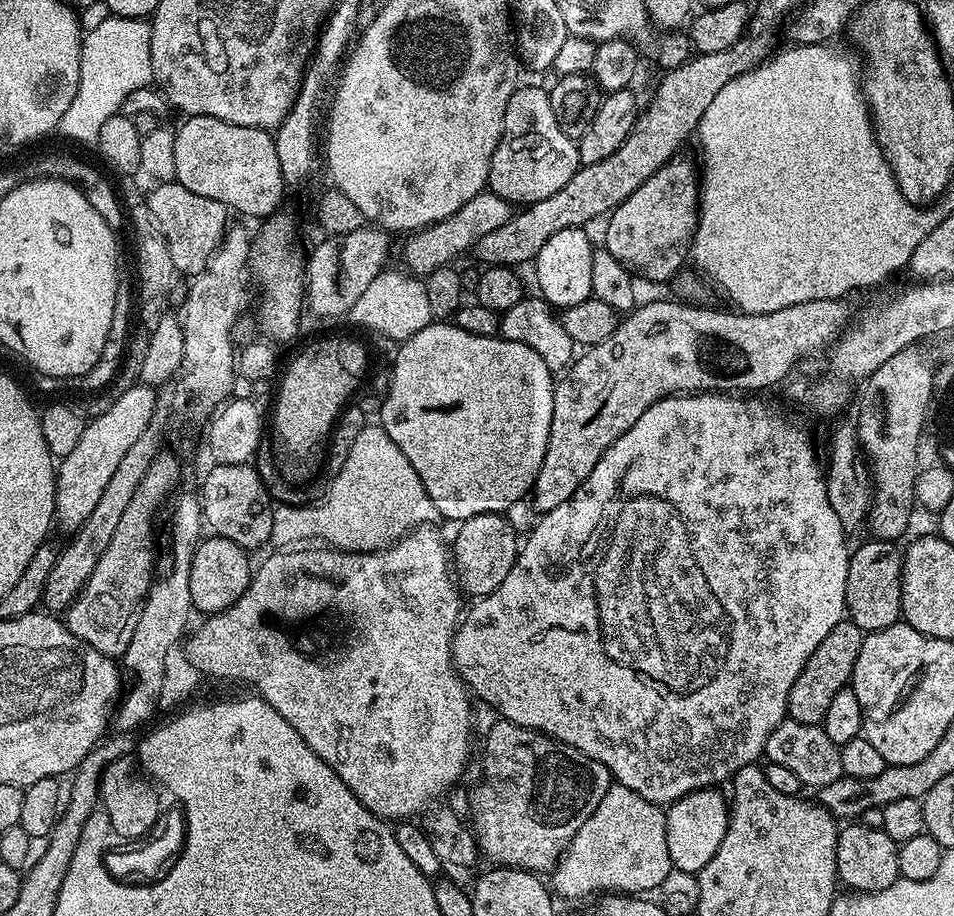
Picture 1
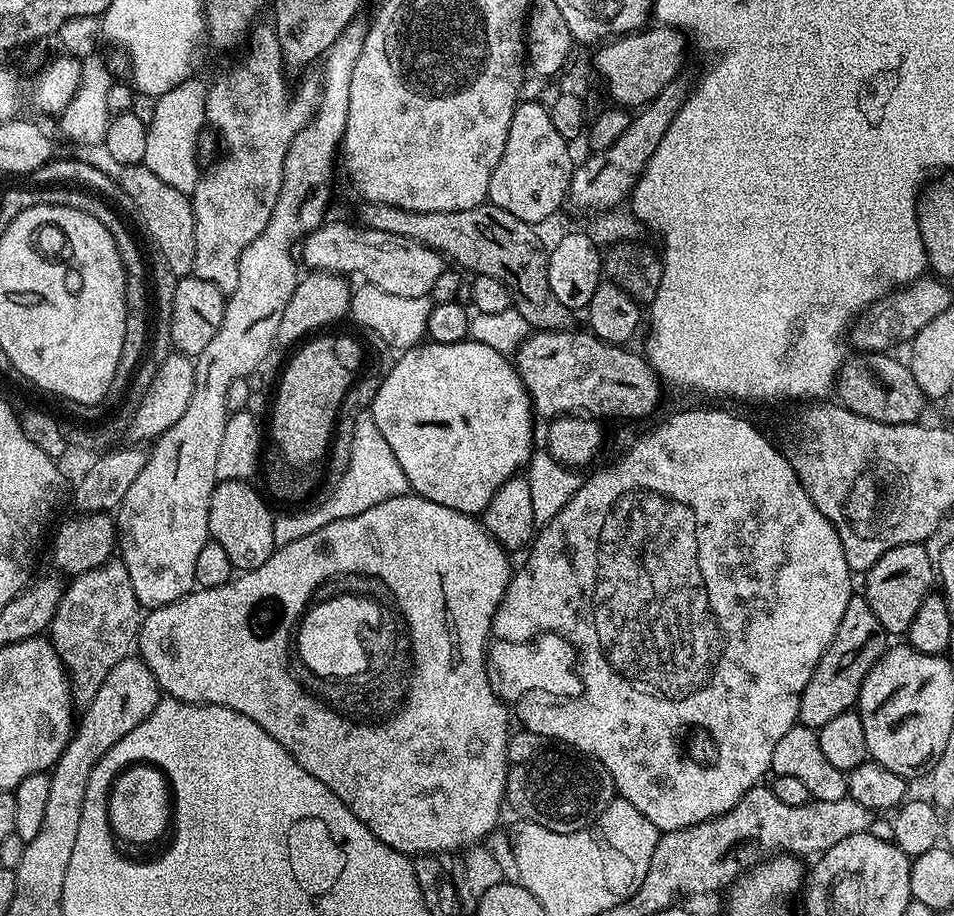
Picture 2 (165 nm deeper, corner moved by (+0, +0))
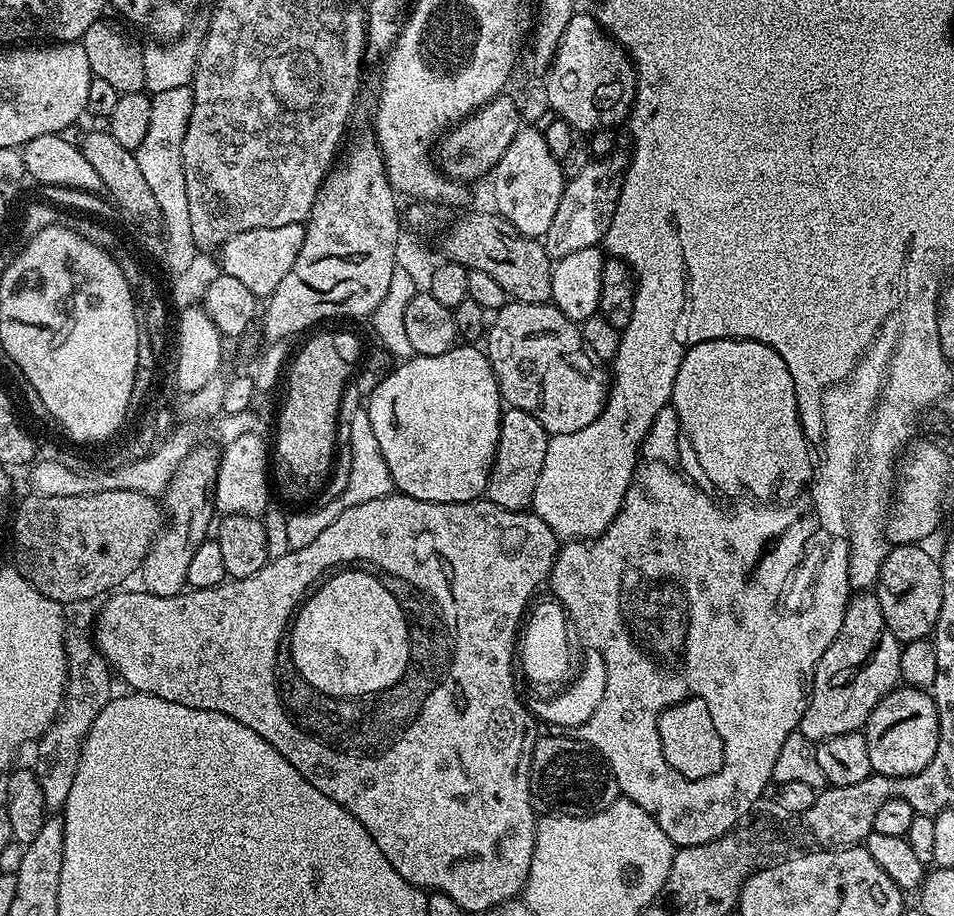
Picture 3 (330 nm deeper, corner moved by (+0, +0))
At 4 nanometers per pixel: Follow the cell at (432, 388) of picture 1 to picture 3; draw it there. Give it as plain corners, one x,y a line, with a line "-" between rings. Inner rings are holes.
457,346
446,350
446,354
413,355
412,359
397,363
397,368
371,389
366,400
370,426
374,426
374,438
382,446
382,458
390,466
397,493
439,504
479,500
487,493
500,437
502,401
494,370
487,355
478,348

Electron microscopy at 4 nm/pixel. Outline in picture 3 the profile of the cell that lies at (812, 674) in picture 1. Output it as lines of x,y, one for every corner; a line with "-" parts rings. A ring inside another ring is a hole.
860,590
849,595
846,606
846,618
842,618
842,630
838,630
838,638
826,646
826,654
818,662
814,670
812,686
808,693
808,705
800,719
798,731
813,742
826,738
834,738
834,734
850,734
863,729
868,723
870,714
887,692
901,683
900,678
900,641
890,634
890,626
886,626
886,618
882,618
882,606
878,602
875,591

